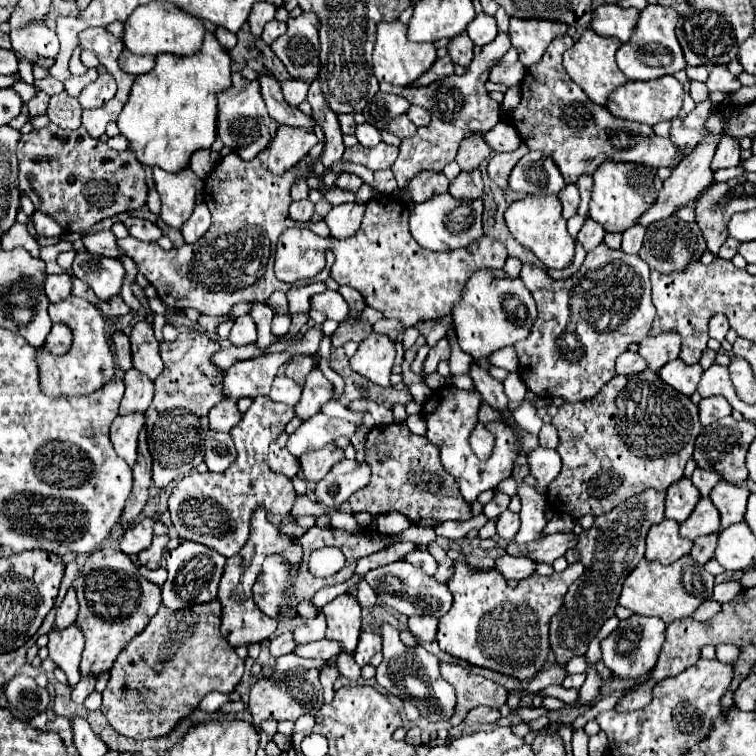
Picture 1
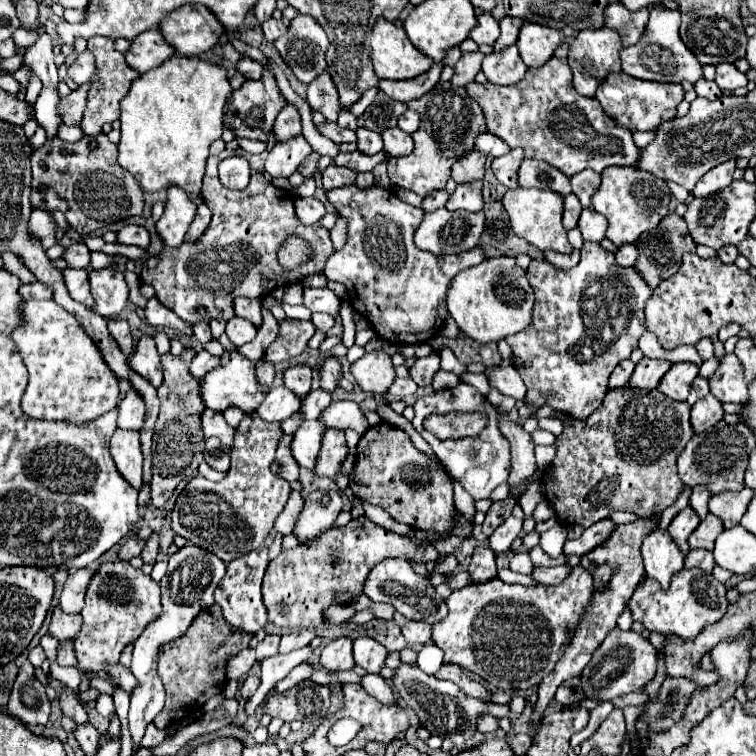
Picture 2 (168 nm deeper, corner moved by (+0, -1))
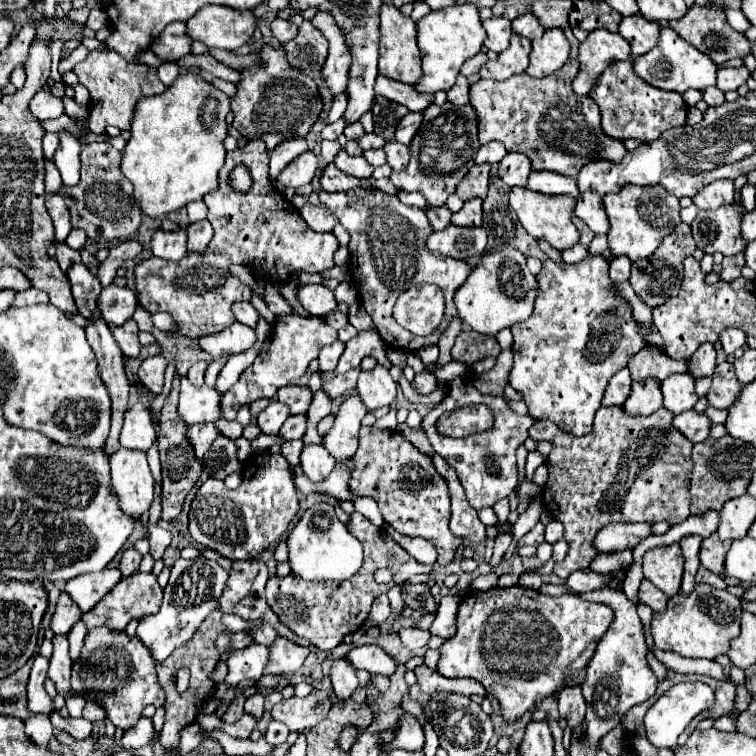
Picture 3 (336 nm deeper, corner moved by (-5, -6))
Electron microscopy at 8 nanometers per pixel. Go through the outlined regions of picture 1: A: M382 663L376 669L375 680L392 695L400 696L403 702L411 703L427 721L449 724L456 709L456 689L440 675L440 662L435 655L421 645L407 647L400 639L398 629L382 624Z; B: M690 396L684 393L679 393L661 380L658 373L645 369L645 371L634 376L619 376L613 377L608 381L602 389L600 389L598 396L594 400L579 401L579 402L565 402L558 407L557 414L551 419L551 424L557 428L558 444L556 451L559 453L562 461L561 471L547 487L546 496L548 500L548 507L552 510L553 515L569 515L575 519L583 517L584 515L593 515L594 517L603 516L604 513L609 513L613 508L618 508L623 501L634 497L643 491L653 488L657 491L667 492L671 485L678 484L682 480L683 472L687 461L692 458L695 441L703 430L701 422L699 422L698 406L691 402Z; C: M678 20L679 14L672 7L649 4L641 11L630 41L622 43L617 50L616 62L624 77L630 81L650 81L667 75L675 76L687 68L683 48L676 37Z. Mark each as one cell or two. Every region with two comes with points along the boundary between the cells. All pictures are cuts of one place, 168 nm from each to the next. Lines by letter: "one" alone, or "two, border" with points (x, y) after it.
A: one
B: one
C: one

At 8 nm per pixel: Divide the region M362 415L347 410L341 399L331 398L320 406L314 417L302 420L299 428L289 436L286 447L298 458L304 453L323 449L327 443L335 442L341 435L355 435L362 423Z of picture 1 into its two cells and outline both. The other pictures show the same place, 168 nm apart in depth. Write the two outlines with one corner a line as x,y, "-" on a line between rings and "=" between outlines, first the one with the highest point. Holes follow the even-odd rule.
331,398
330,401
324,402
323,406
320,406
319,412
327,415
328,417
337,417
350,421
354,424
361,424
363,413
352,412
346,409
346,405
342,403
341,399
337,400
=
317,412
314,417
302,420
299,428
289,436
286,447
294,457
301,458
304,453
323,449
327,443
335,442
341,435
355,435
359,425

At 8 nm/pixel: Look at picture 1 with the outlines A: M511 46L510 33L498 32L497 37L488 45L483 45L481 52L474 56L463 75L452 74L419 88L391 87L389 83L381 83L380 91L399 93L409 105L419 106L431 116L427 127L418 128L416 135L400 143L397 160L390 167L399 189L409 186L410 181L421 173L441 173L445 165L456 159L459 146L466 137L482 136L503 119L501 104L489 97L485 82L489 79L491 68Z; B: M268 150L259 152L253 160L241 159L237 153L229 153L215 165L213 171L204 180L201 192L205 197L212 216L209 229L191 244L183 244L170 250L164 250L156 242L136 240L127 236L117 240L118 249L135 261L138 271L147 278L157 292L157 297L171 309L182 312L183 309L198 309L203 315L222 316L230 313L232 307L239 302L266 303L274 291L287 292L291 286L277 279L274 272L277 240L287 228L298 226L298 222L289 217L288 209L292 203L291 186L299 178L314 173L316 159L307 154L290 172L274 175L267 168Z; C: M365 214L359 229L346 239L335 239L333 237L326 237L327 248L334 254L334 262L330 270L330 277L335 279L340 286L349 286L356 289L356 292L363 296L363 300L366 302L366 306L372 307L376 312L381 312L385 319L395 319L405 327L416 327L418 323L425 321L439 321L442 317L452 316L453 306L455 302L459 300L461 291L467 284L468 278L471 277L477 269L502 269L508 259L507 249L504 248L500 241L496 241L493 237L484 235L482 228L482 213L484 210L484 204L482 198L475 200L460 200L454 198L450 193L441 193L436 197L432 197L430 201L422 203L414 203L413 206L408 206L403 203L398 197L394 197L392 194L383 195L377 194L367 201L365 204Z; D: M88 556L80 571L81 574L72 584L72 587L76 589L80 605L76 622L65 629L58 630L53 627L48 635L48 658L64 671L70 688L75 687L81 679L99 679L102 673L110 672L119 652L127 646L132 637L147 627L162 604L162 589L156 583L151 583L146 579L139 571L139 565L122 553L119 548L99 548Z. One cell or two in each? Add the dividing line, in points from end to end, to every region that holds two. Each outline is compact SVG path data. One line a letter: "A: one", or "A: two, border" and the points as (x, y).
A: one
B: one
C: two, border (409, 207), (409, 232), (428, 250), (442, 251), (462, 247), (484, 235)
D: two, border (76, 621), (84, 639), (78, 667), (81, 678)

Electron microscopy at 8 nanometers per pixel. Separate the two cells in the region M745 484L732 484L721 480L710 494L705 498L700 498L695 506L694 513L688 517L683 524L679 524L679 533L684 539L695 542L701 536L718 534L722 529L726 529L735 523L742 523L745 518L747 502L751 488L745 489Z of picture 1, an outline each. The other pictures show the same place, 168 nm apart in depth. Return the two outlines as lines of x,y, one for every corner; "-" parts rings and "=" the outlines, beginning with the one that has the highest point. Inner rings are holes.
721,480
708,495
720,514
721,528
726,529
745,518
747,502
751,488
745,484
732,484
=
709,496
700,498
694,513
683,524
679,524
680,535
693,542
701,536
718,534
721,530
719,511

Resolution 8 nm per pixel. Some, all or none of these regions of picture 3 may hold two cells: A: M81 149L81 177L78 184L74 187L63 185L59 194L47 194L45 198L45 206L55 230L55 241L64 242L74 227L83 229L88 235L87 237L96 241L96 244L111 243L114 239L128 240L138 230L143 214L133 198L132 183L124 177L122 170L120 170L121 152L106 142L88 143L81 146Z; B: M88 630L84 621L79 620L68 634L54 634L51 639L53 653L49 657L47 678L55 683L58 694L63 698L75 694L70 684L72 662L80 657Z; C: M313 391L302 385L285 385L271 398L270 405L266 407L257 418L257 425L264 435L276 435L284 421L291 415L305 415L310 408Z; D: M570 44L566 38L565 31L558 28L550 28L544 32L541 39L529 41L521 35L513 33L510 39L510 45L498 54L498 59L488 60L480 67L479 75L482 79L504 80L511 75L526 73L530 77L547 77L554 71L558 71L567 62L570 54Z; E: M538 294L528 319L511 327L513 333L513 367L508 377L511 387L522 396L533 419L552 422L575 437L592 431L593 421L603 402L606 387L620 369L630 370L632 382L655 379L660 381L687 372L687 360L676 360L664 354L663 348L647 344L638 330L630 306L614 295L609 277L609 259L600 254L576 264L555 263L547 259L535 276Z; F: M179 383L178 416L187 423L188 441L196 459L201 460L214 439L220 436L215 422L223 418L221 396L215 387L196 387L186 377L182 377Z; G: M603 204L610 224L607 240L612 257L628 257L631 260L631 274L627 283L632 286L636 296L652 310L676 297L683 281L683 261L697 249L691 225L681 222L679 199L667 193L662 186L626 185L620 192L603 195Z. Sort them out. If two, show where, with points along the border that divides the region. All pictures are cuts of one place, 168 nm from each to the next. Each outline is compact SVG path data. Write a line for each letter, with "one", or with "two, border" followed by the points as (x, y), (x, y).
A: two, border (59, 193), (64, 199), (69, 212), (72, 227)
B: two, border (67, 634), (68, 653), (72, 661)
C: two, border (275, 398), (287, 407), (290, 415)
D: two, border (531, 42), (528, 57), (525, 72)
E: two, border (646, 344), (627, 361), (627, 367)
F: two, border (214, 422), (197, 422), (187, 426)
G: two, border (681, 222), (661, 241), (652, 254), (632, 262)

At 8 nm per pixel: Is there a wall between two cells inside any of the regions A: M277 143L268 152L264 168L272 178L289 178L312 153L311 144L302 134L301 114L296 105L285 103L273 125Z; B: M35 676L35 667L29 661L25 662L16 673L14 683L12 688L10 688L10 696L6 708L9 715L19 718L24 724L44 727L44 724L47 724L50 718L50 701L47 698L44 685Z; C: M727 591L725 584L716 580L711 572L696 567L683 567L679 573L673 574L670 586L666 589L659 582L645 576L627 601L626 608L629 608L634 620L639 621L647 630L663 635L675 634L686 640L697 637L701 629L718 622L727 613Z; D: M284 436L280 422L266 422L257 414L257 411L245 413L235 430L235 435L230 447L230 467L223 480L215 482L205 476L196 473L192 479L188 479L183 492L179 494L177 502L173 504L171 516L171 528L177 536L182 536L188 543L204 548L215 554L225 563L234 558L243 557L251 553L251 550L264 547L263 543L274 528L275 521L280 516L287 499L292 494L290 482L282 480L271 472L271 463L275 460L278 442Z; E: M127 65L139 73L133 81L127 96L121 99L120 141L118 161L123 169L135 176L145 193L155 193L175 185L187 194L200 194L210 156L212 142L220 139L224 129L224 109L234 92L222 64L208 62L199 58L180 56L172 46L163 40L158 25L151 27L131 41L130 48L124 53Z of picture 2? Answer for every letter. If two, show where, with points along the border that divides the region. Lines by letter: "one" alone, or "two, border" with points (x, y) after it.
A: two, border (301, 134), (299, 133), (288, 140), (277, 142)
B: one
C: one
D: one
E: two, border (176, 54), (173, 53), (166, 60), (140, 75)

